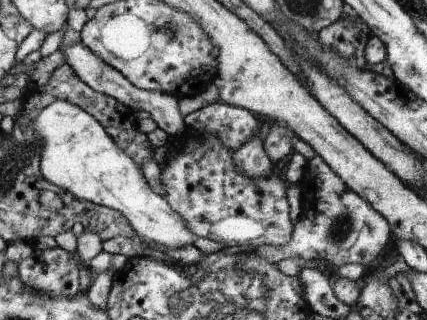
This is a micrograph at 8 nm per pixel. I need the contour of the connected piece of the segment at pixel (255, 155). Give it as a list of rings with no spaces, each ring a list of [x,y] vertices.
[[[257,135],[248,139],[242,147],[233,152],[236,167],[248,177],[266,177],[272,170],[272,162],[264,150],[264,143]]]

